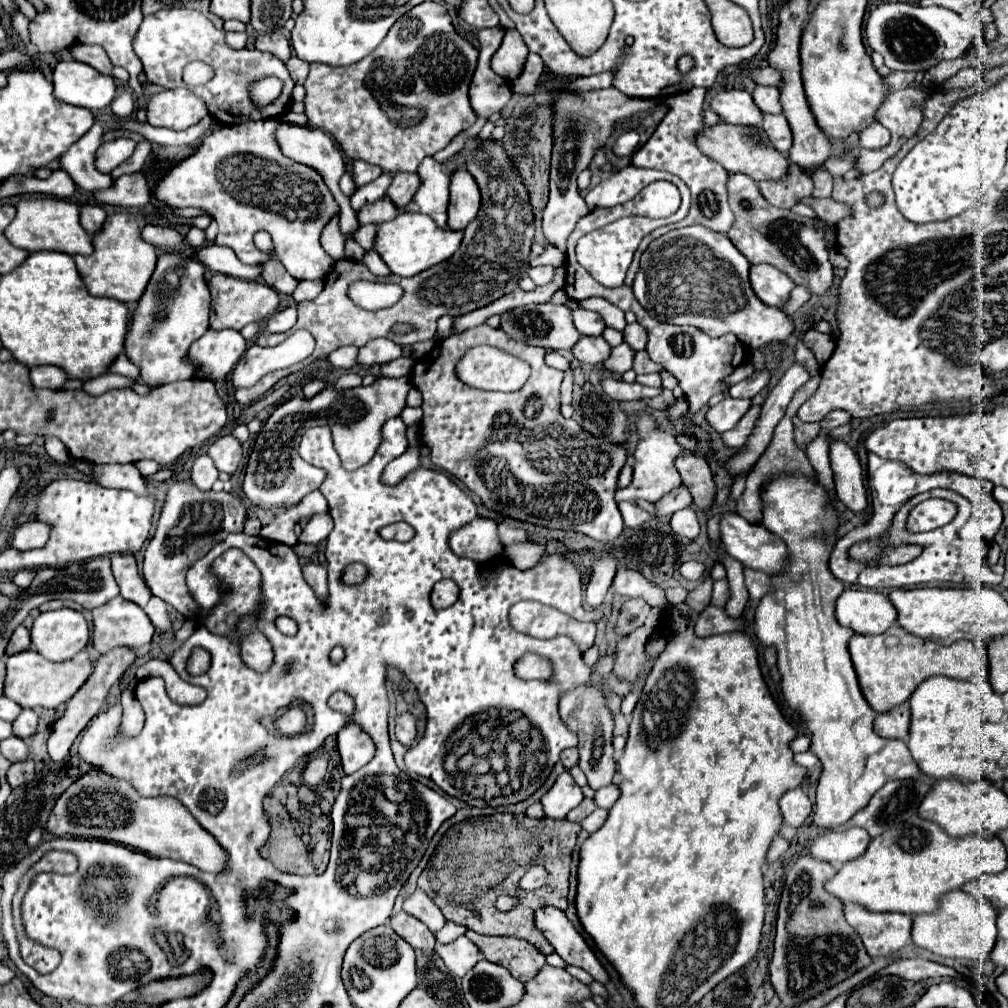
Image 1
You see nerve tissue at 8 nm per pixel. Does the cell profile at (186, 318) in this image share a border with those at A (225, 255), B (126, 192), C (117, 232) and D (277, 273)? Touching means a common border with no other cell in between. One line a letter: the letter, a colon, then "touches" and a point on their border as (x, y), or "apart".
A: touches (200, 262)
B: apart
C: touches (149, 279)
D: apart

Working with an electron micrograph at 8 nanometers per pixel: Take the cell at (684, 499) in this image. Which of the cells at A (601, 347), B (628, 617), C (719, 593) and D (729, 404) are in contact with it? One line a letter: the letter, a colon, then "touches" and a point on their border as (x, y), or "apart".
A: apart
B: apart
C: apart
D: apart

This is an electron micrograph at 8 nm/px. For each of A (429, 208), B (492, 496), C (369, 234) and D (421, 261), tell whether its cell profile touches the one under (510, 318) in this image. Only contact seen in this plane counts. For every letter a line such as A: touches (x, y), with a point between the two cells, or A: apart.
A: apart
B: touches (521, 340)
C: apart
D: apart

